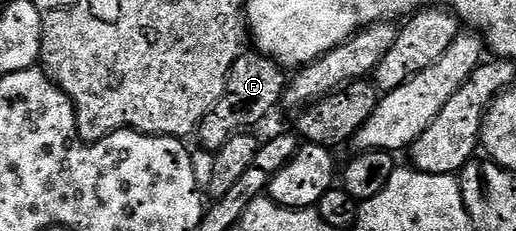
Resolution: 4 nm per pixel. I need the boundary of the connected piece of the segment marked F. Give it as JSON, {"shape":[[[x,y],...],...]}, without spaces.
{"shape":[[[256,51],[242,52],[229,72],[223,95],[219,103],[201,121],[195,141],[202,150],[216,151],[223,147],[237,133],[252,130],[273,108],[282,104],[287,88],[286,70],[269,57]]]}

